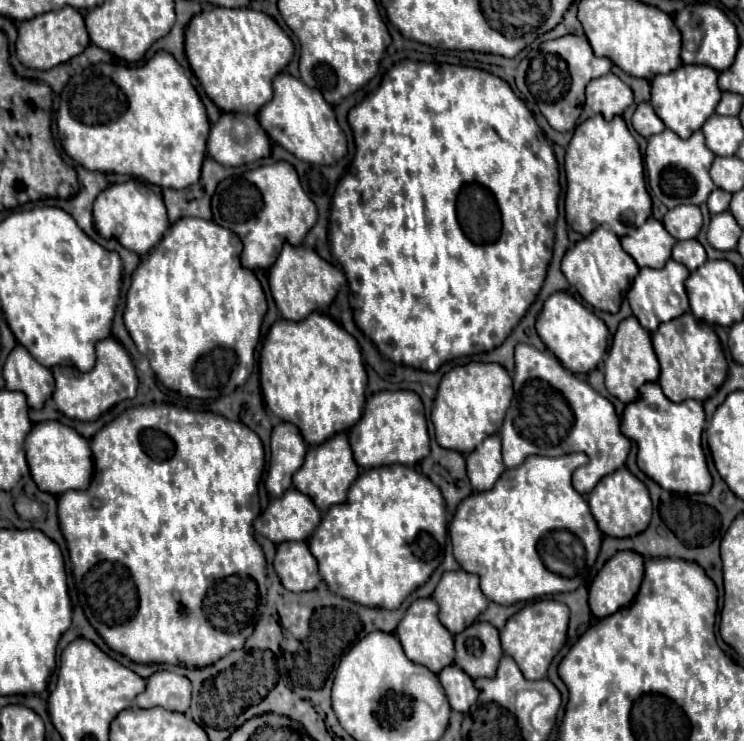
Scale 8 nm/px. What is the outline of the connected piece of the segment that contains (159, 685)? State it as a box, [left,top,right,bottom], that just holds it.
[136,670,192,712]

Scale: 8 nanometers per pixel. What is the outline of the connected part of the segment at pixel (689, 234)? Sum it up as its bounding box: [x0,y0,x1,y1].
[664,206,702,240]

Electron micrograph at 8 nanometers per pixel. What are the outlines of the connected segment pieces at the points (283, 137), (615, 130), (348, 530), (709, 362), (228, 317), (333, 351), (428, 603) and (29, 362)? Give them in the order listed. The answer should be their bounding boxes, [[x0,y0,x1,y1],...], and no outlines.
[[258,72,346,164],[566,114,652,236],[308,464,446,610],[652,312,728,402],[124,218,266,398],[260,312,366,444],[396,598,454,672],[3,346,54,408]]

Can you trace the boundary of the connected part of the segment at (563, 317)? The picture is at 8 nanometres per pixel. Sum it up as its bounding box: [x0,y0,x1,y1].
[536,292,608,374]

